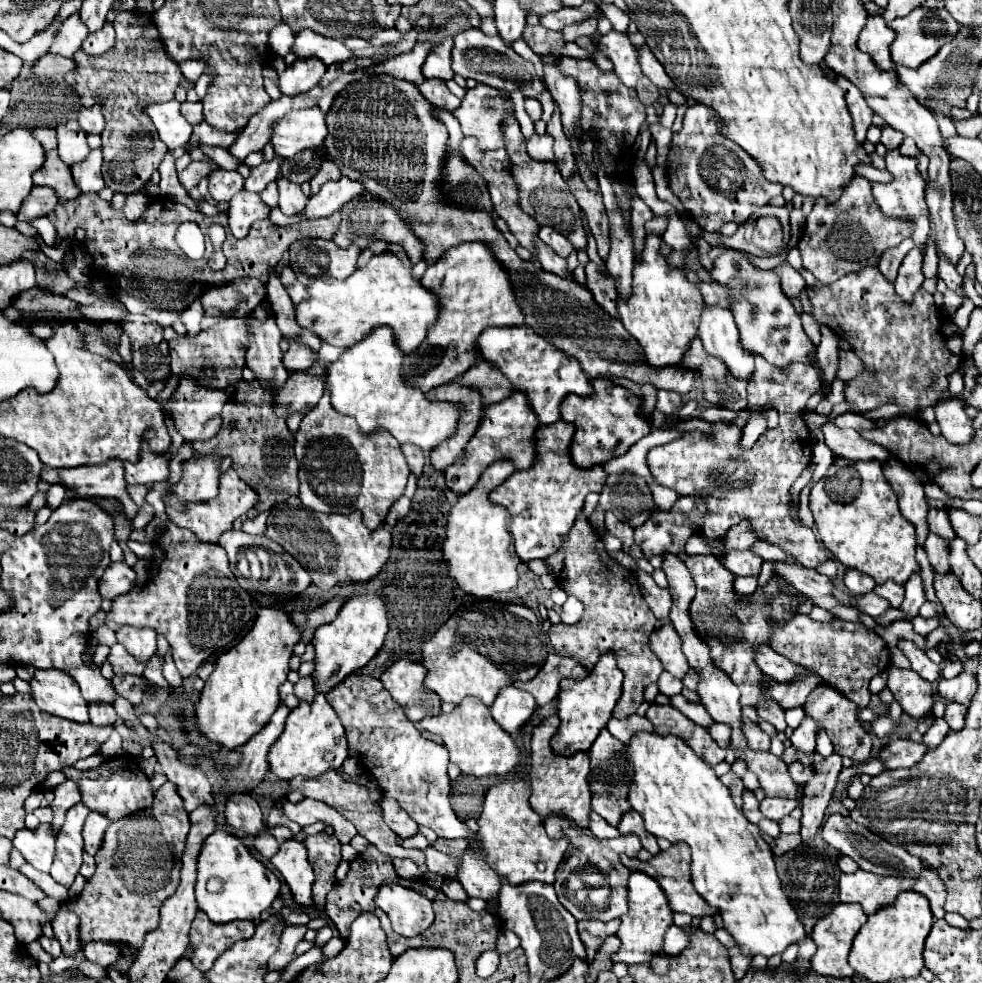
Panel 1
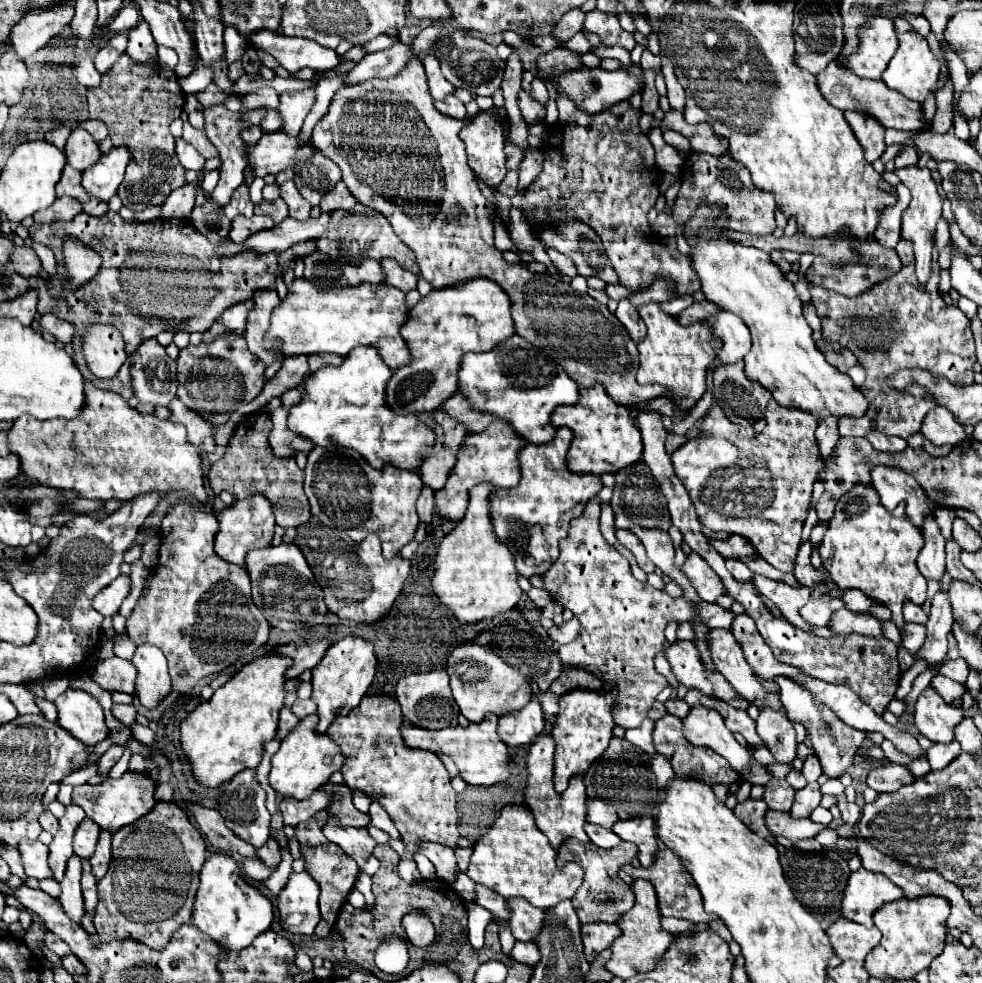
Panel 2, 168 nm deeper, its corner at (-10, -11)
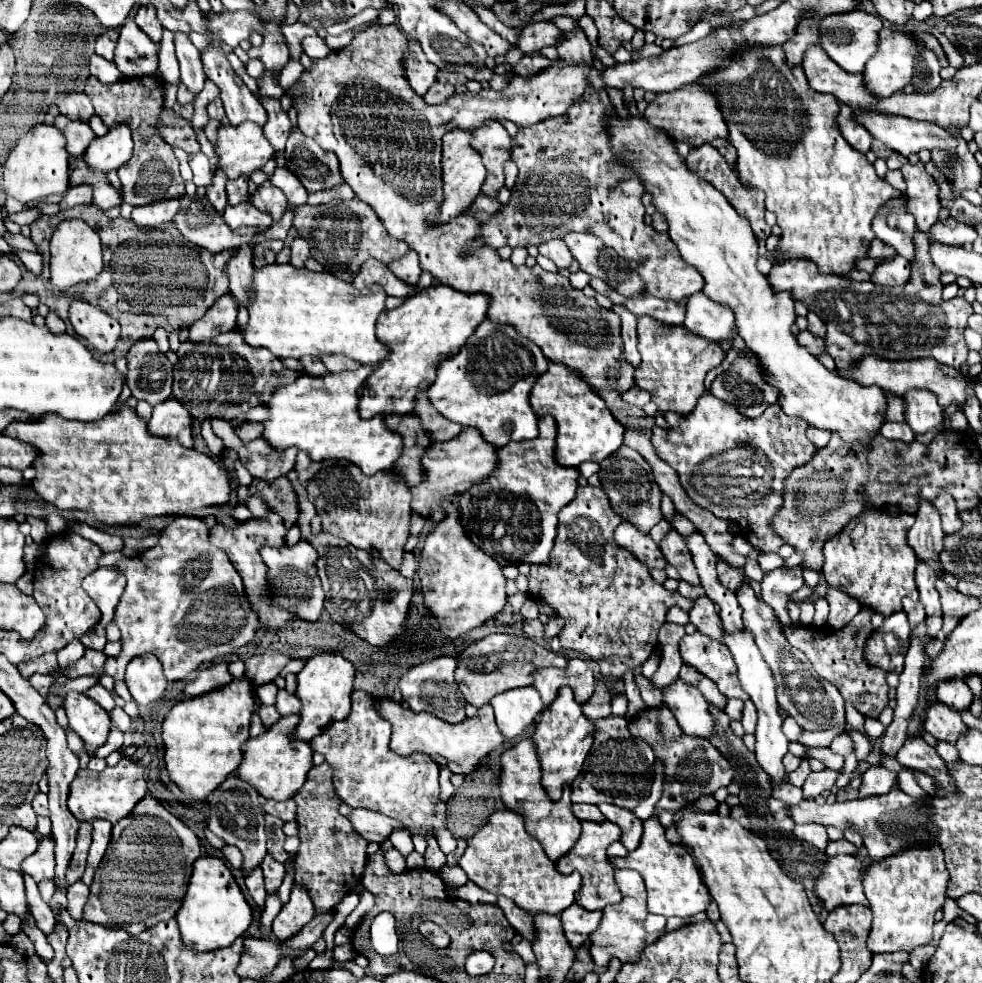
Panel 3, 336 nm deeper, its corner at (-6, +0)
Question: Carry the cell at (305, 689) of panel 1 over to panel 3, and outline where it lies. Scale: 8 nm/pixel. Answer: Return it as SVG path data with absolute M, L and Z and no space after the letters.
M279 689L275 707L277 707L277 711L279 711L281 715L291 715L291 713L299 713L299 711L301 711L301 701L299 701L299 697L287 693L285 689L283 689L283 691Z

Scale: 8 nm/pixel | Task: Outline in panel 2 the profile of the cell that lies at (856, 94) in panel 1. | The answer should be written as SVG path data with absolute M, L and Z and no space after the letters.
M845 112L845 118L865 152L865 160L871 164L877 158L881 158L881 154L885 152L885 140L883 140L885 128L863 112Z

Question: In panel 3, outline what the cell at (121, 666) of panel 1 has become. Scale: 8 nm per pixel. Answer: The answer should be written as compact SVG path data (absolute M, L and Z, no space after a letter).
M87 649L85 655L69 667L67 675L69 677L83 677L83 675L97 675L97 679L103 675L103 667L105 667L107 655L103 651L95 651L95 649Z

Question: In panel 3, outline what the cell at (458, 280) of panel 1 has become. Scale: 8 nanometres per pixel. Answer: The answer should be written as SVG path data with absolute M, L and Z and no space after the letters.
M435 283L409 297L401 307L383 311L377 333L379 339L391 347L391 355L377 365L359 389L359 413L365 419L377 413L411 413L415 395L433 385L439 363L459 353L467 343L467 337L471 337L477 325L487 319L489 301L491 297L485 297L483 293L463 293L449 285Z

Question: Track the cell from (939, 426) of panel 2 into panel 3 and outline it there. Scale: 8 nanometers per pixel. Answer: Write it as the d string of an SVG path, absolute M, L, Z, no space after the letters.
M911 389L903 397L907 403L907 425L915 433L927 433L943 423L943 407L937 403L937 397L931 391Z

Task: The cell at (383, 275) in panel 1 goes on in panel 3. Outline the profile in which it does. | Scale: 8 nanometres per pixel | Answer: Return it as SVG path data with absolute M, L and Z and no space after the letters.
M273 263L255 271L253 289L255 289L255 301L249 305L249 323L241 327L241 333L249 345L265 347L281 359L285 357L301 359L301 357L321 357L327 353L329 355L343 353L353 361L365 365L379 365L389 357L387 345L383 345L377 339L377 319L385 311L385 299L387 299L383 289L379 289L379 285L371 285L359 291L350 283L337 278L337 289L334 291L333 275L327 271L317 273L305 267L297 269L291 263L285 265Z

